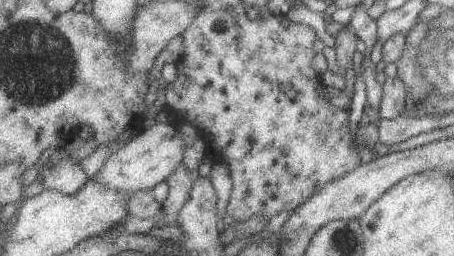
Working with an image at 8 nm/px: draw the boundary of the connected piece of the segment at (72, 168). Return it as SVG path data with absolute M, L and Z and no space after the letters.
M71 155L62 158L59 161L53 161L52 167L44 164L42 170L42 184L45 188L56 189L60 193L66 195L74 195L80 189L84 189L84 185L88 183L88 173L82 169L79 161Z

